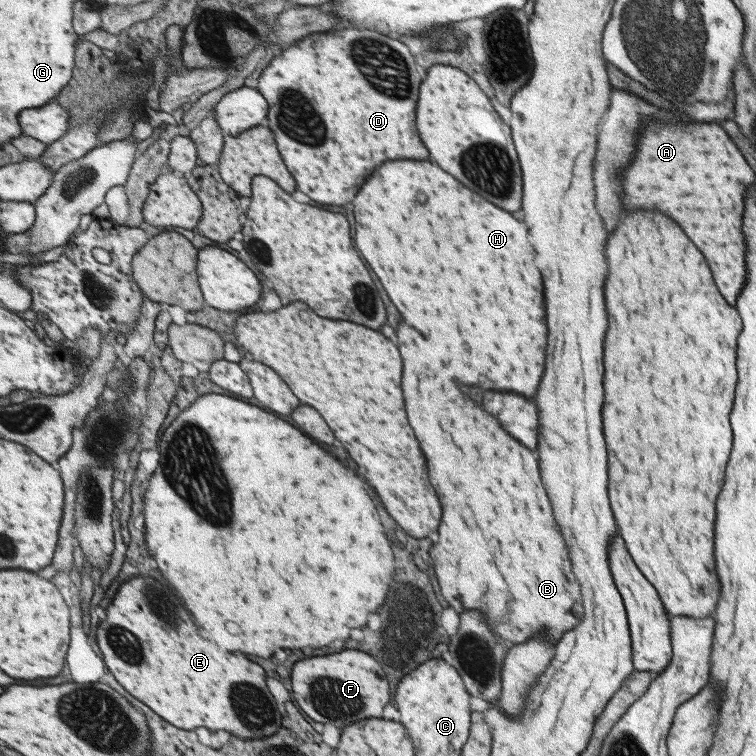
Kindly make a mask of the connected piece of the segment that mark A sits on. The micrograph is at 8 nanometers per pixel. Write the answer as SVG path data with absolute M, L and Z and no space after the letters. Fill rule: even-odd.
M651 122L643 130L639 138L639 148L635 152L633 162L623 170L623 208L639 206L639 208L655 208L665 216L671 216L703 248L703 256L707 256L707 264L711 264L711 272L715 272L715 284L719 284L719 292L735 304L745 278L745 238L741 232L741 216L743 216L743 198L747 188L755 184L755 174L739 154L737 146L729 140L717 124L661 124Z

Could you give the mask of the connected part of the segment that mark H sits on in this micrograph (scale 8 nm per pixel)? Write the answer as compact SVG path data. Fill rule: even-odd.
M395 160L395 162L387 162L387 164L379 164L379 168L375 168L375 176L371 176L371 180L367 180L367 184L363 184L363 192L359 192L359 196L355 196L355 244L359 244L359 252L363 252L363 260L365 264L371 264L371 272L375 272L375 276L379 276L379 280L383 280L383 288L387 288L387 296L393 302L393 306L397 308L397 312L401 314L405 324L415 324L415 328L419 328L419 332L423 332L423 336L427 336L429 340L437 342L437 344L445 344L445 348L451 348L449 352L459 356L457 360L453 360L455 368L463 368L463 372L453 372L455 380L463 382L463 384L473 384L479 386L483 390L497 390L497 392L513 392L526 398L531 398L537 391L541 373L543 373L543 356L545 356L545 310L543 310L543 294L541 294L541 276L537 272L537 268L531 264L533 260L533 248L527 244L527 228L517 222L515 218L511 218L507 212L499 210L497 206L489 204L487 200L483 200L481 196L477 196L475 192L467 190L465 186L461 186L457 180L453 180L449 174L445 174L441 168L437 168L431 162L417 162L417 160Z

